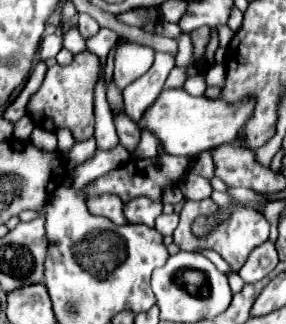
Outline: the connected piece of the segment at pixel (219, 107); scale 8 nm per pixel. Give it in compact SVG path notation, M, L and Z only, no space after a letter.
M164 89L136 125L138 129L148 129L158 139L164 153L196 157L198 153L210 151L222 143L236 141L250 119L252 109L254 103L250 99L230 105L224 99L192 97L184 89Z

